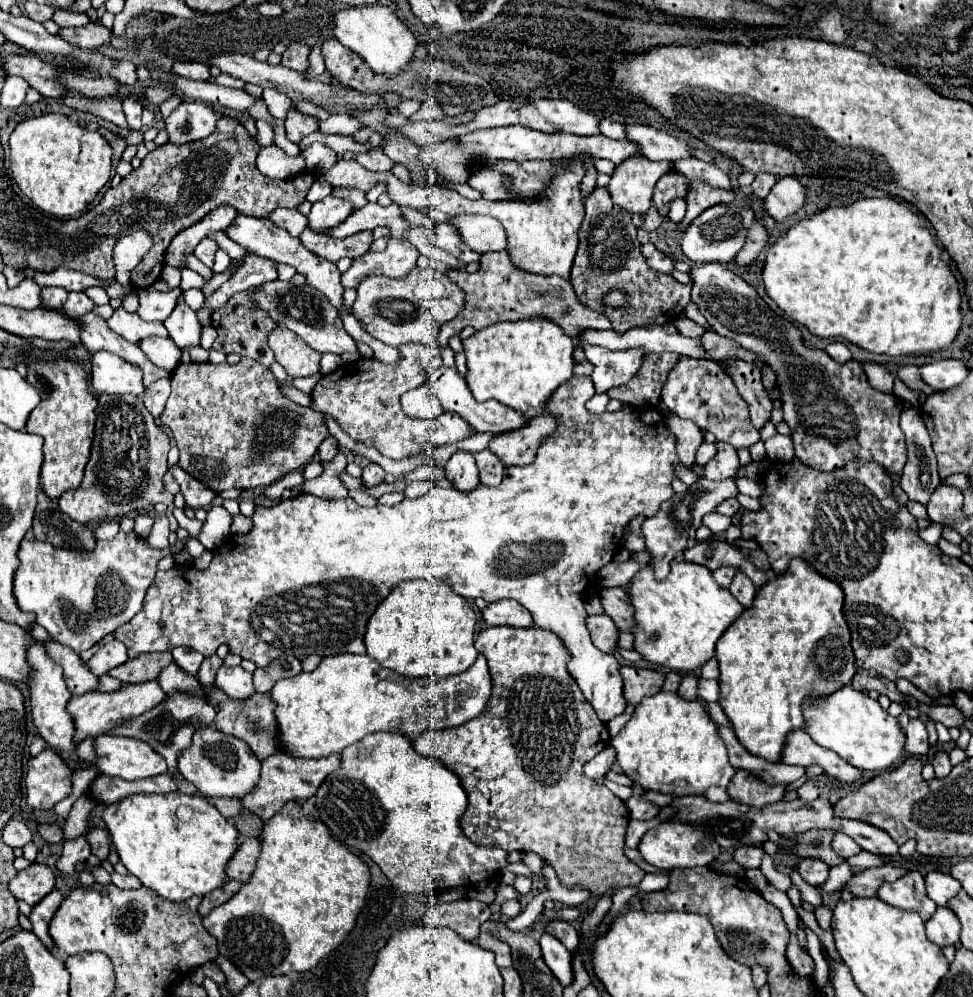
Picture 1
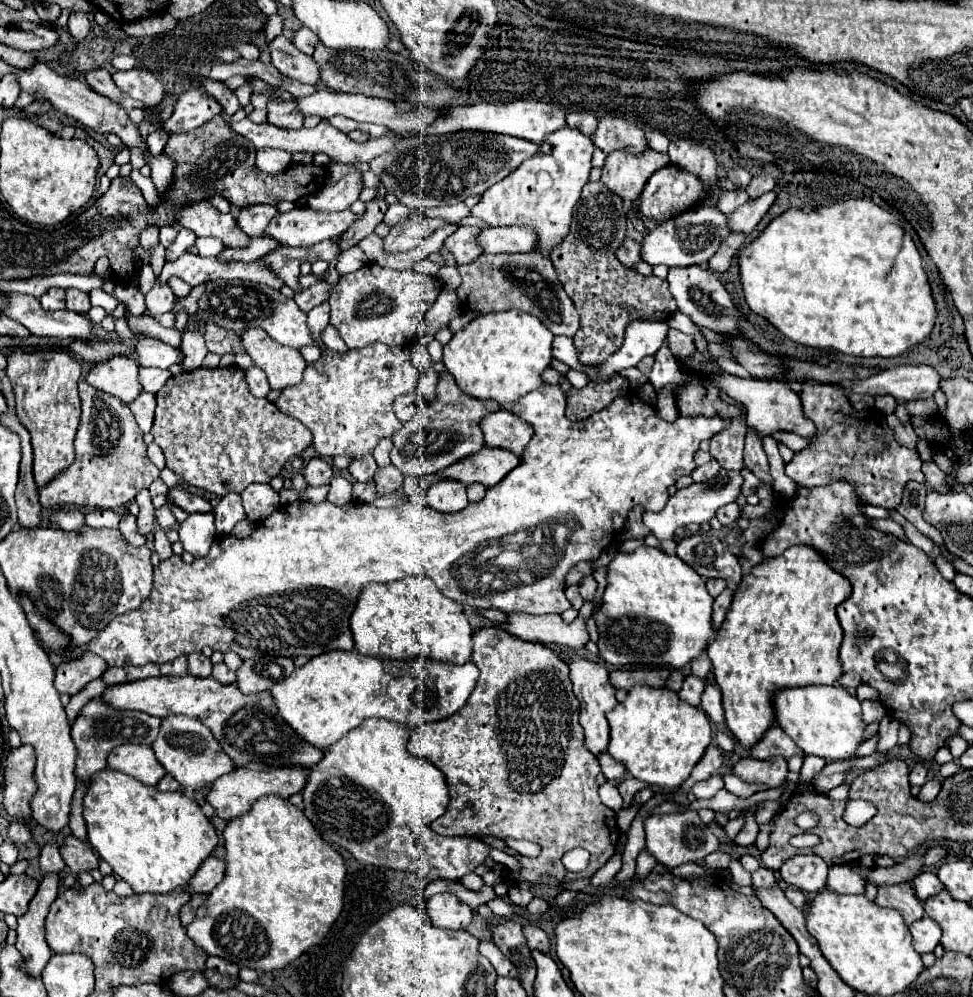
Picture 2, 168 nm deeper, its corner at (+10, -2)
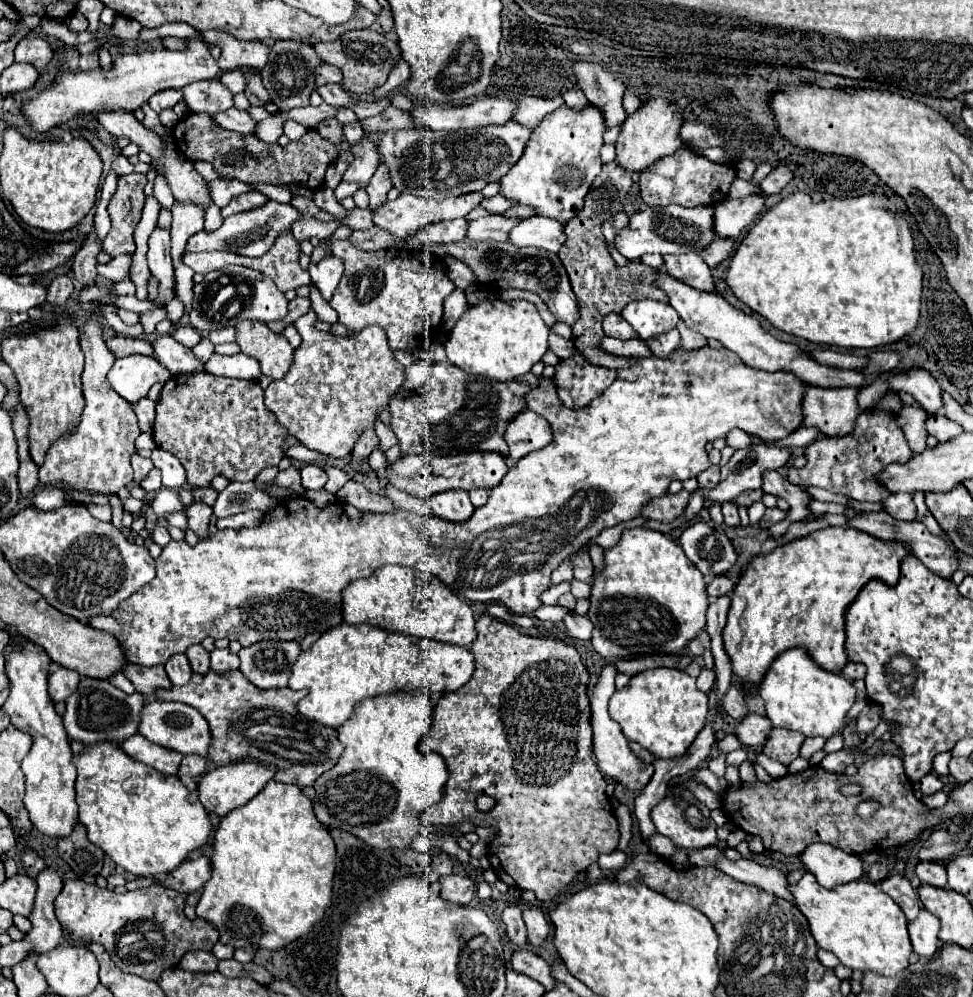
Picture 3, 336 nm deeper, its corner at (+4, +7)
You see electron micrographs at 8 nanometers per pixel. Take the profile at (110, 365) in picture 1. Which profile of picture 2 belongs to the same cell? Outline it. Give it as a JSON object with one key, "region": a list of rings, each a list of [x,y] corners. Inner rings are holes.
{"region":[[[117,356],[105,364],[95,364],[93,370],[87,374],[87,382],[95,384],[97,390],[121,398],[125,404],[131,404],[143,392],[143,386],[139,384],[137,376],[137,360]]]}

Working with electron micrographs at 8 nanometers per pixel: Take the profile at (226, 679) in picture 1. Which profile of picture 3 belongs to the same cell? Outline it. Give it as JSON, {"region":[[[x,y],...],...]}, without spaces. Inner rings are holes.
{"region":[[[229,649],[211,651],[211,669],[213,671],[235,671],[239,669],[239,657]]]}

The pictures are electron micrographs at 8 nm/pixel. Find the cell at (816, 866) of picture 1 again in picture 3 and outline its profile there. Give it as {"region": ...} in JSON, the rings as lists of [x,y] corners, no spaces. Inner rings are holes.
{"region":[[[813,843],[799,853],[799,863],[807,873],[813,873],[823,887],[857,881],[863,877],[863,861],[827,843]]]}

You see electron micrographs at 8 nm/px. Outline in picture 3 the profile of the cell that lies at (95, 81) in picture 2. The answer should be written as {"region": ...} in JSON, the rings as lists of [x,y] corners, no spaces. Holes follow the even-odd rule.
{"region":[[[93,51],[89,55],[81,55],[81,61],[79,61],[81,69],[83,71],[99,71],[101,65],[99,65],[99,55]]]}

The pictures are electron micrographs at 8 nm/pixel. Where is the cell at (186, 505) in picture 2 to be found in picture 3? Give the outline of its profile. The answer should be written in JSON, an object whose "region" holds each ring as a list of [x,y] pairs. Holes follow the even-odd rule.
{"region":[[[205,487],[205,489],[191,489],[193,493],[193,499],[195,501],[201,501],[201,503],[207,503],[207,505],[215,505],[215,499],[217,499],[217,491],[213,487]]]}

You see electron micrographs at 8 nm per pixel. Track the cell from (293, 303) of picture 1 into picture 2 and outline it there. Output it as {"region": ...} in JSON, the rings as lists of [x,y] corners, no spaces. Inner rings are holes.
{"region":[[[213,280],[209,282],[209,286],[205,286],[205,292],[197,300],[197,304],[199,310],[195,312],[195,324],[201,330],[205,328],[205,324],[217,324],[219,328],[241,334],[247,328],[257,326],[283,346],[301,348],[307,344],[315,344],[305,324],[307,314],[297,308],[293,298],[285,298],[279,290],[273,290],[269,286],[245,280]]]}

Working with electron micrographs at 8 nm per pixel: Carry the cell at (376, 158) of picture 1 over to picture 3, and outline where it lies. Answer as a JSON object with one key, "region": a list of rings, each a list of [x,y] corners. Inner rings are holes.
{"region":[[[517,121],[503,127],[481,127],[479,131],[433,131],[433,129],[391,129],[381,135],[377,151],[389,167],[393,187],[431,199],[459,197],[481,191],[487,183],[499,181],[523,155],[531,129]]]}

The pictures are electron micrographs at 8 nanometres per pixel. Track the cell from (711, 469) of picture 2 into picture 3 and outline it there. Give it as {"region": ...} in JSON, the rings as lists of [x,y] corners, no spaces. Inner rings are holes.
{"region":[[[711,465],[709,469],[705,469],[703,473],[697,475],[699,487],[715,487],[719,483],[719,465]]]}

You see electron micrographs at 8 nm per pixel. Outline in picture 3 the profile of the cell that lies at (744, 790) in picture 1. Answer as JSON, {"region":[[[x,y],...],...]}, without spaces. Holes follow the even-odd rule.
{"region":[[[773,729],[767,743],[763,745],[763,753],[783,765],[789,765],[793,759],[799,757],[799,747],[803,739],[805,735],[799,735],[797,731]]]}

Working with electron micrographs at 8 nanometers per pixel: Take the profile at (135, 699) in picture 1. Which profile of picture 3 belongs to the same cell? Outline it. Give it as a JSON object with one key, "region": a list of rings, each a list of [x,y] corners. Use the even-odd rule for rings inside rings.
{"region":[[[209,671],[207,675],[193,673],[191,681],[183,687],[161,687],[153,697],[187,703],[201,711],[211,727],[213,749],[209,755],[217,765],[227,765],[239,759],[257,759],[277,765],[277,781],[303,789],[311,787],[315,779],[331,769],[343,753],[335,729],[299,715],[297,703],[305,695],[307,691],[293,691],[289,687],[261,691],[241,675],[241,671],[231,671],[231,675],[215,675],[215,671]]]}

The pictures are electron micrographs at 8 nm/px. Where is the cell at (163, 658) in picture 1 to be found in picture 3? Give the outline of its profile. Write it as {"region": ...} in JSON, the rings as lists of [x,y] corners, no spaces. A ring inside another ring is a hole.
{"region":[[[129,663],[123,667],[123,675],[135,685],[135,689],[143,695],[153,695],[157,687],[171,687],[171,681],[167,679],[167,673],[163,665],[155,667],[139,667],[135,663]]]}

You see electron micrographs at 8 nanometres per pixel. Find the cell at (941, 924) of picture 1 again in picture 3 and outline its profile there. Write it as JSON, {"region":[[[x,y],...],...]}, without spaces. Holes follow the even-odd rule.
{"region":[[[921,909],[919,917],[909,921],[909,937],[915,953],[931,957],[939,947],[939,919],[935,919],[927,909]]]}

